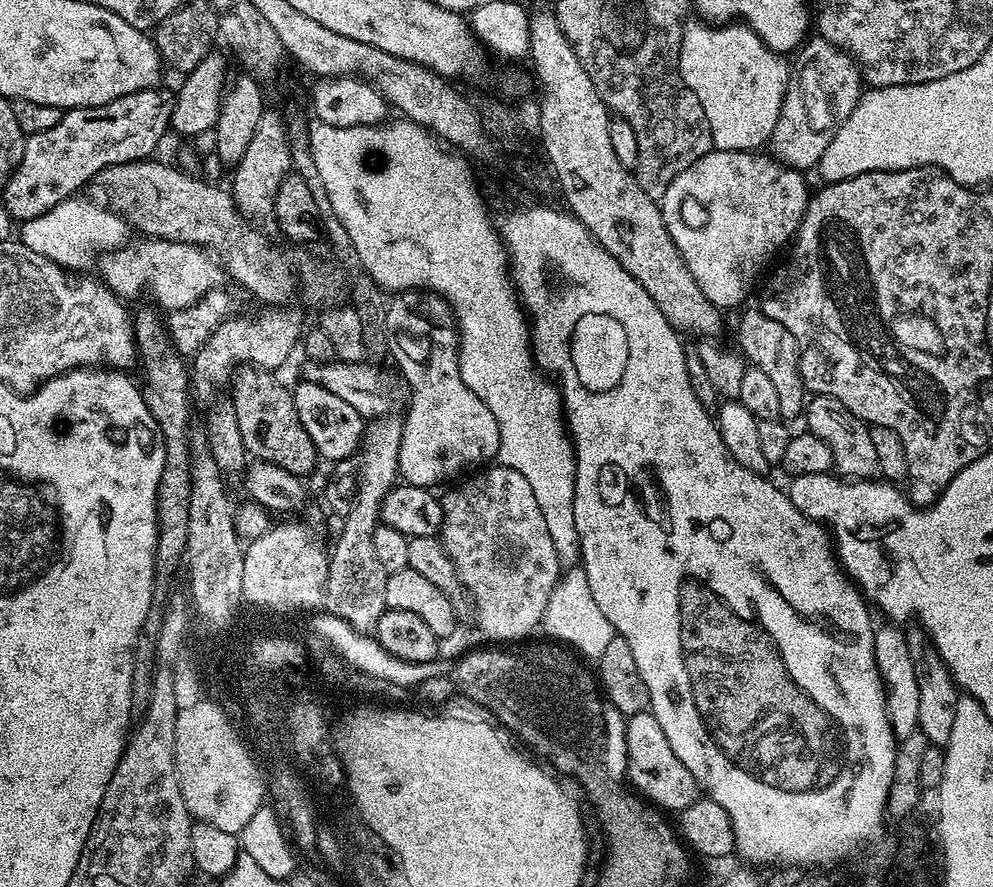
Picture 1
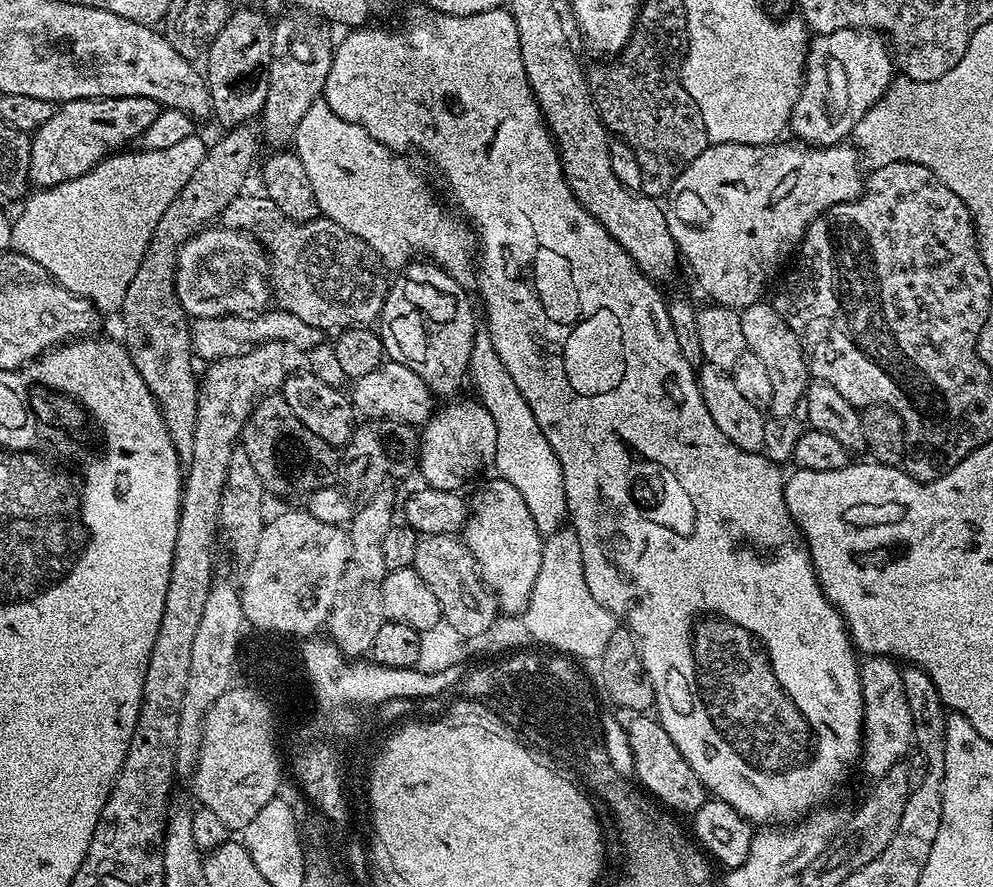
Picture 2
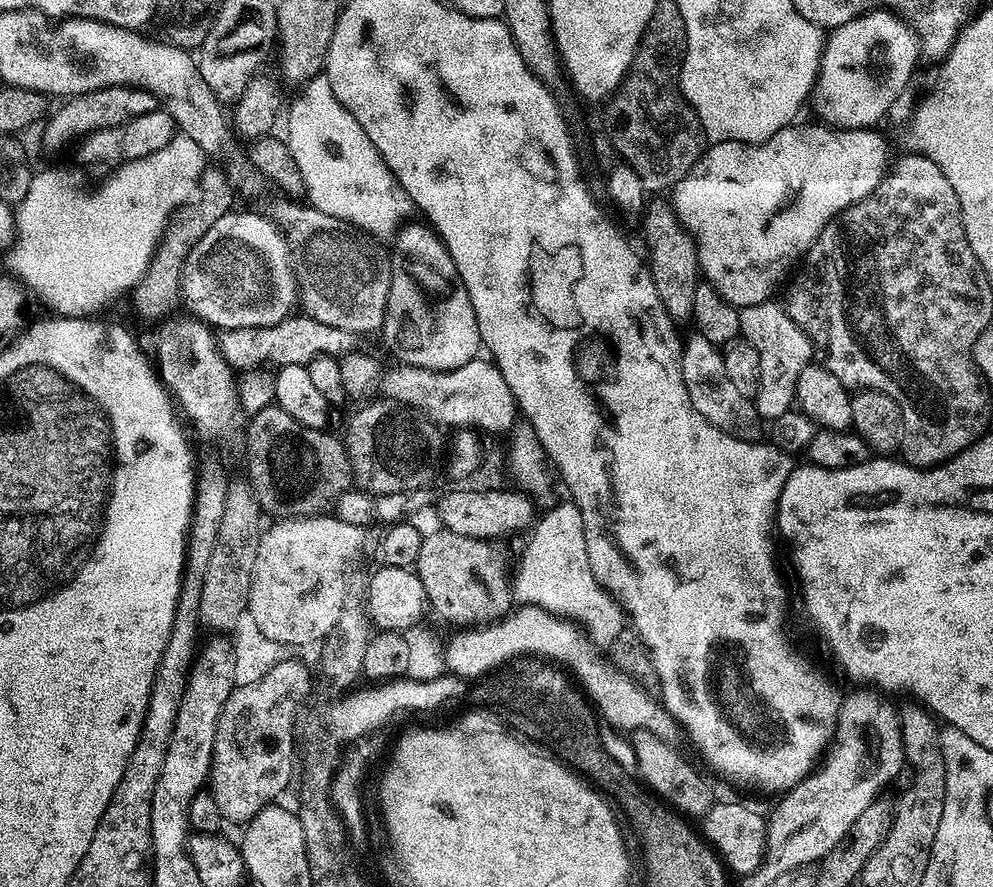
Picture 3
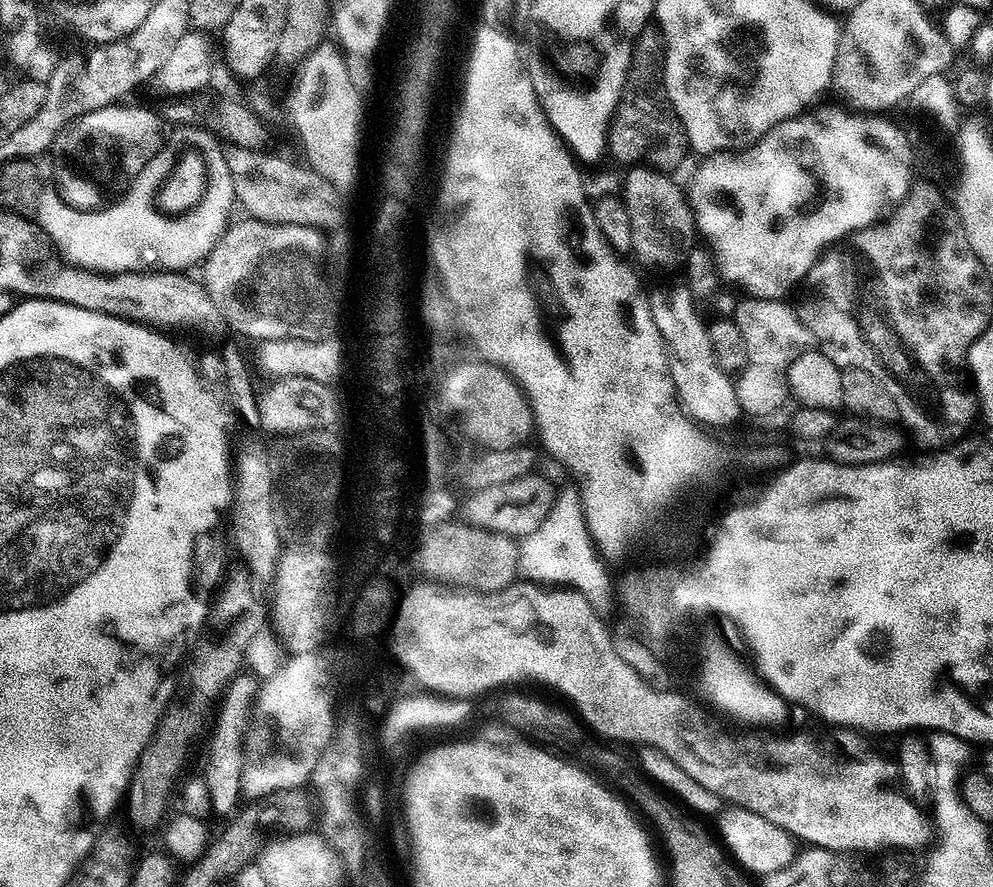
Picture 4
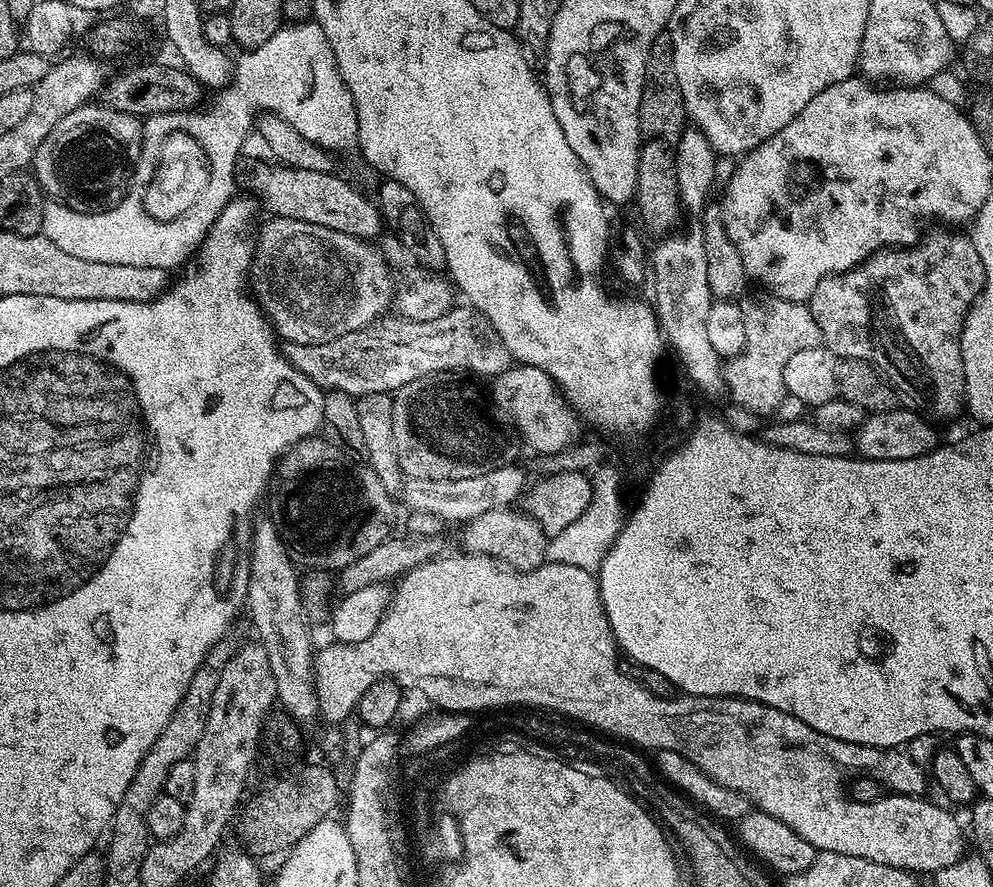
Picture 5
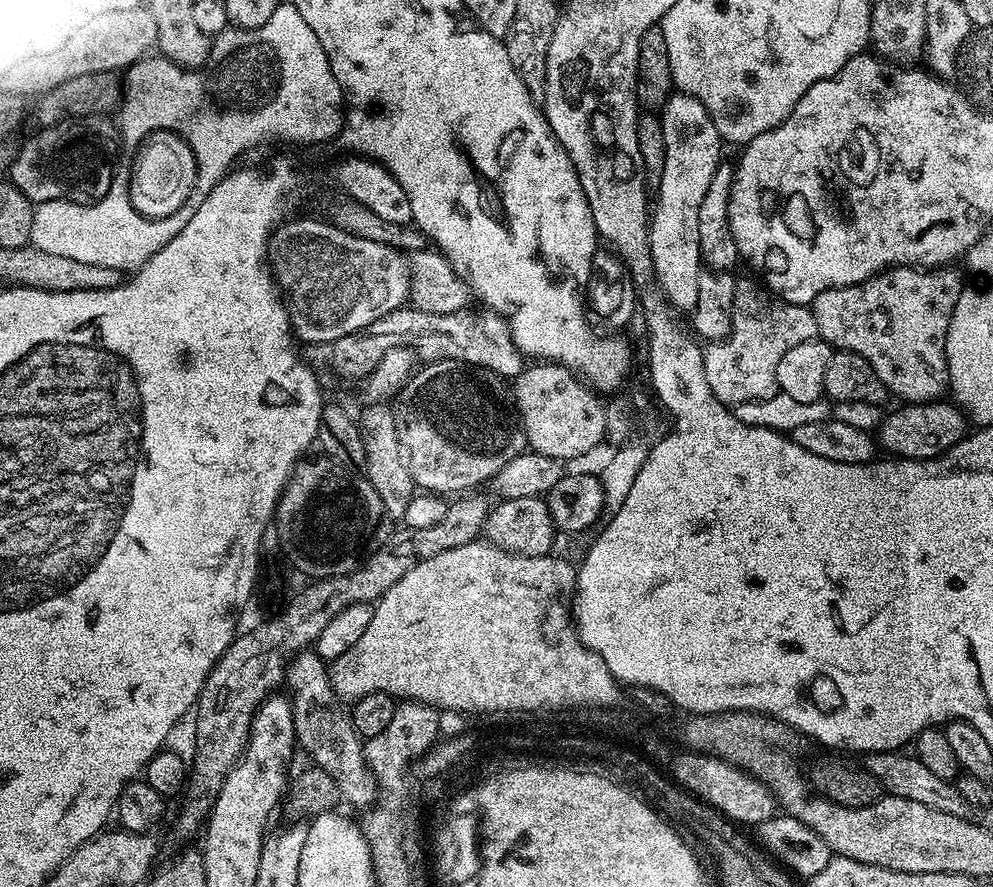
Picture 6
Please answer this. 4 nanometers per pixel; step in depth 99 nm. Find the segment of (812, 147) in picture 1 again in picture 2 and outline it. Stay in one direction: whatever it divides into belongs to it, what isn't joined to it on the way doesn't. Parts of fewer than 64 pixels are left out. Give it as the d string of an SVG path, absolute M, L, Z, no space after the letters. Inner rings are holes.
M843 28L842 30L813 35L808 46L808 57L804 59L804 82L800 86L798 102L794 102L794 110L792 111L792 119L790 121L790 132L796 135L793 137L795 137L797 141L809 146L819 146L822 148L828 148L831 144L847 141L856 128L858 121L862 119L862 117L885 96L888 89L892 87L894 83L894 75L892 76L892 72L894 73L894 57L890 51L890 44L879 32L874 32L867 28Z

